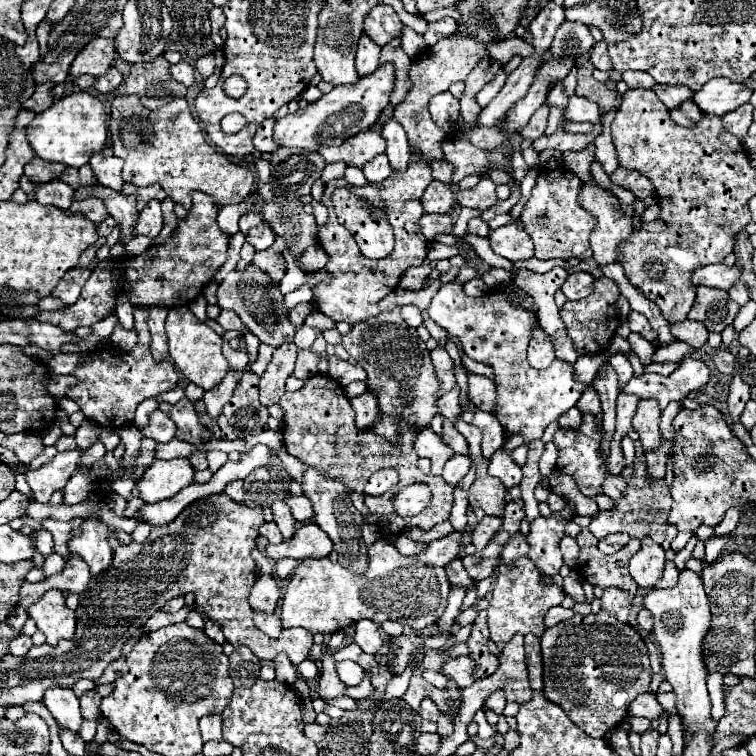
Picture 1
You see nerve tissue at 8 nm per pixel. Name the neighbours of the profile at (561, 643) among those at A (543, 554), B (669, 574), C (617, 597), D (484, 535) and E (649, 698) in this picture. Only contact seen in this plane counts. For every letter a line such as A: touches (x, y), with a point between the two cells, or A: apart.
A: apart
B: apart
C: touches (614, 616)
D: apart
E: touches (633, 699)

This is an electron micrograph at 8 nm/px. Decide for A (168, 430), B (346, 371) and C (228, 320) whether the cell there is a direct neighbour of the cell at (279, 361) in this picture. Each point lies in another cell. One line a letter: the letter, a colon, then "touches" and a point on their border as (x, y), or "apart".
A: apart
B: apart
C: apart

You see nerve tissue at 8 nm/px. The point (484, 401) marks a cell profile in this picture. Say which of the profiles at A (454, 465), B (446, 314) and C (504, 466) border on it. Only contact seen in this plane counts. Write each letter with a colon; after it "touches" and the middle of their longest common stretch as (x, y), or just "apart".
A: apart
B: touches (495, 395)
C: apart

